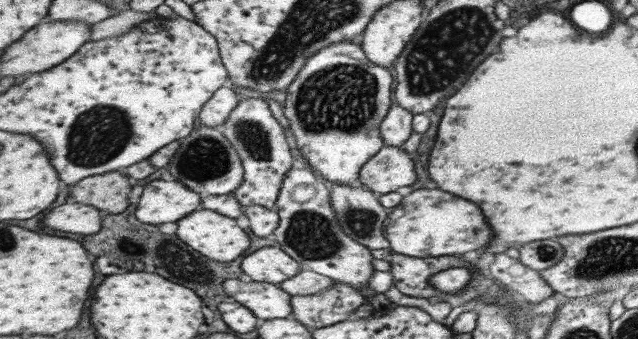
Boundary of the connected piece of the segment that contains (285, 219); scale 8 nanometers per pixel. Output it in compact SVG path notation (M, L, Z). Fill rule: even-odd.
M291 168L282 183L281 193L277 200L276 210L280 215L280 226L275 230L276 242L292 257L297 259L302 269L317 272L336 281L345 282L361 290L362 296L370 298L377 294L370 286L370 278L374 274L374 264L372 264L372 252L370 248L352 238L349 234L344 234L340 228L336 213L331 205L331 190L326 188L324 180L320 178L312 168Z

